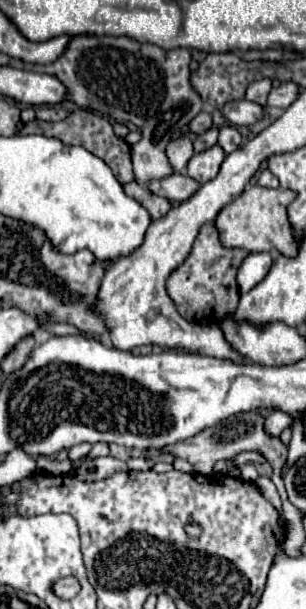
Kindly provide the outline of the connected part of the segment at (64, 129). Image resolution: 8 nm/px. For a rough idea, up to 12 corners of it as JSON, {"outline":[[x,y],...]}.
{"outline":[[89,110],[61,122],[31,122],[21,134],[43,134],[87,148],[113,176],[135,178],[129,144]]}

